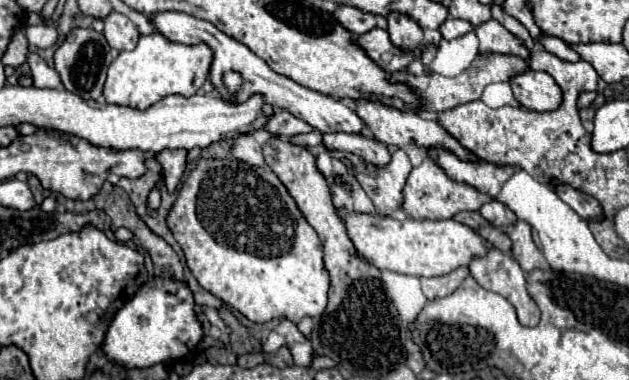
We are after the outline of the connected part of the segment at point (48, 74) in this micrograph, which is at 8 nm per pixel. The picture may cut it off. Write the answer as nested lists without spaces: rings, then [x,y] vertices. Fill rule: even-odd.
[[[37,53],[27,55],[27,65],[31,69],[31,75],[37,87],[61,87],[59,73],[53,67],[49,67]]]

